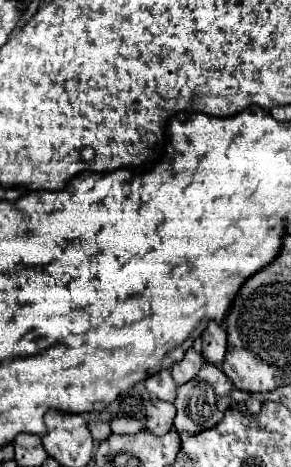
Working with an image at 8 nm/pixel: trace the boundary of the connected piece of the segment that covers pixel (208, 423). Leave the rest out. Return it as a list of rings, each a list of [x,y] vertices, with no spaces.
[[[205,361],[195,379],[177,387],[177,397],[175,397],[175,407],[177,407],[175,427],[177,427],[177,431],[195,433],[195,431],[217,425],[223,419],[223,413],[231,405],[231,395],[229,395],[231,389],[233,389],[233,383],[227,379],[227,375],[223,375],[223,371],[219,367]]]

